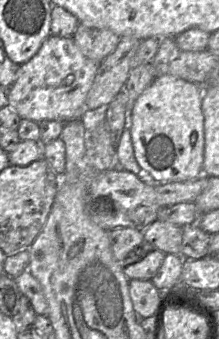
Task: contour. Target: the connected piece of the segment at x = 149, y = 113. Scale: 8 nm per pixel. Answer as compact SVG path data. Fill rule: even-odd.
M172 76L156 77L134 103L129 118L135 158L156 183L185 182L202 175L203 87Z

